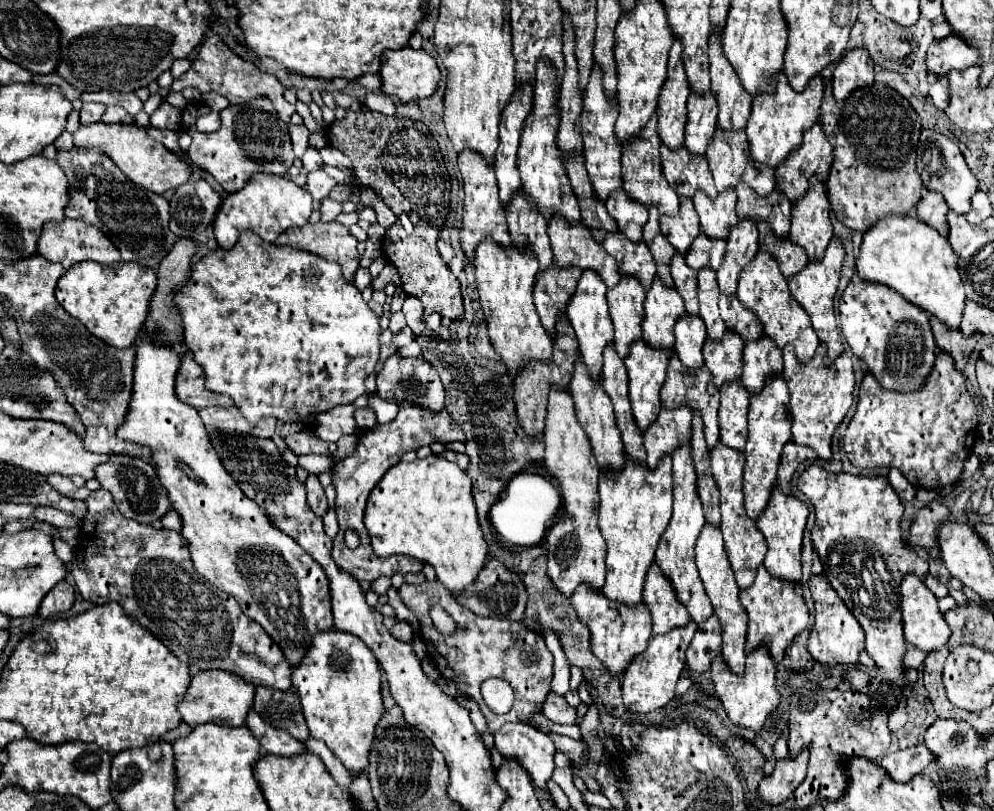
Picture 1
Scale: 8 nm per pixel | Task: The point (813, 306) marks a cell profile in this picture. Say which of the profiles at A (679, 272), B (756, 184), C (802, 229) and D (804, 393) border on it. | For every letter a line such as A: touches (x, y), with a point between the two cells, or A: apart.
A: apart
B: apart
C: touches (824, 252)
D: touches (825, 354)

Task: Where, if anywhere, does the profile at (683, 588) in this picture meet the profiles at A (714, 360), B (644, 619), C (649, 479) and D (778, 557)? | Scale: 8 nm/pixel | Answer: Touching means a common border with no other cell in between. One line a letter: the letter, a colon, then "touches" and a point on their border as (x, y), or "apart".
A: apart
B: apart
C: touches (671, 509)
D: apart

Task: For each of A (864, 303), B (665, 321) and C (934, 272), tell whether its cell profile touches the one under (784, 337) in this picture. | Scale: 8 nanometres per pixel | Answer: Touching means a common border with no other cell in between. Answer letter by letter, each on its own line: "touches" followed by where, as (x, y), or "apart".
A: apart
B: apart
C: apart

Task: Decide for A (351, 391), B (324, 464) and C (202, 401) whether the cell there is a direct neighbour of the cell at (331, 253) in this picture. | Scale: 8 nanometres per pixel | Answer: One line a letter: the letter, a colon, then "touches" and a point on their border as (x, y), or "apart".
A: touches (318, 256)
B: apart
C: apart

